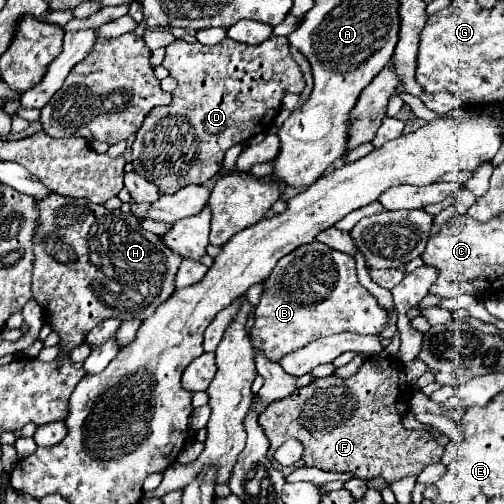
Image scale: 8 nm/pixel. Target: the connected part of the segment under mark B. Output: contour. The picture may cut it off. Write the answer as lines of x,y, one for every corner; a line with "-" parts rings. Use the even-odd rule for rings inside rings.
319,241
301,245
297,253
289,253
289,257
283,257
275,265
273,273
265,279
261,303
255,313
257,319
251,331
253,347
261,349
271,361
279,361
285,353
297,351
317,337
341,331
379,335
389,319
387,311
359,283
355,259

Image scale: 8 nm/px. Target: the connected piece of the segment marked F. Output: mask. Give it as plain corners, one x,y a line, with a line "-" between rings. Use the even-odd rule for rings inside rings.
393,357
377,363
367,359
349,379
331,375
295,389
295,393
275,401
259,415
259,423
271,441
267,451
269,461
283,475
289,475
297,467
317,467
351,473
359,479
383,477
389,485
403,477
419,477
427,465
441,459
443,447
427,431
411,431
401,425
403,413
409,409
409,399
403,397
403,385
403,367
-
287,439
297,439
305,447
303,457
293,467
283,467
273,457

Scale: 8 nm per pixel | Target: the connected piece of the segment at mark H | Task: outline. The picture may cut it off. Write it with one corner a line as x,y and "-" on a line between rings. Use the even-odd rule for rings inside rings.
49,193
49,197
35,199
35,209
39,211
37,229
33,233
33,299
43,307
43,319
55,331
61,341
61,353
57,363
61,365
69,359
69,353
83,343
85,335
109,317
121,321
145,321
155,313
155,309
165,303
175,293
175,275
181,265
181,257
169,251
163,241
149,231
143,231
141,221
135,215
123,215
121,209
105,209
103,205
65,197
61,193
-
103,241
103,259
99,259
99,245

